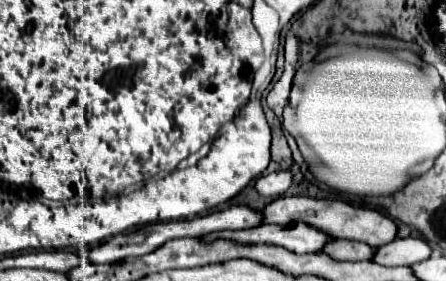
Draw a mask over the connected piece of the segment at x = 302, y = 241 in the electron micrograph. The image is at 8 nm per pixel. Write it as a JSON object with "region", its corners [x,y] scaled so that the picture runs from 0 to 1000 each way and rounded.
{"region":[[[661,794],[648,808],[581,801],[581,808],[563,808],[563,815],[536,815],[536,822],[496,822],[487,836],[464,836],[455,851],[473,858],[482,843],[527,851],[536,865],[617,865],[657,900],[706,900],[742,858],[742,843],[729,836],[724,822],[715,822],[697,801],[679,801],[679,794]]]}

